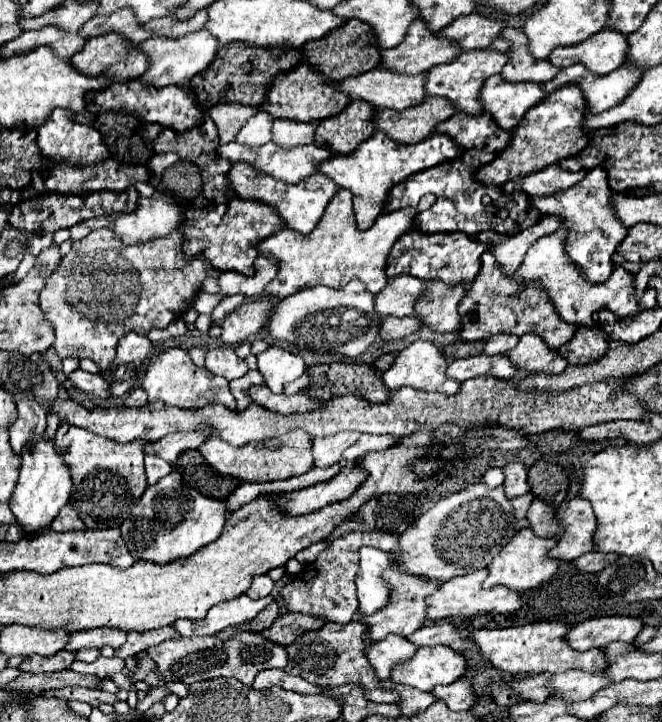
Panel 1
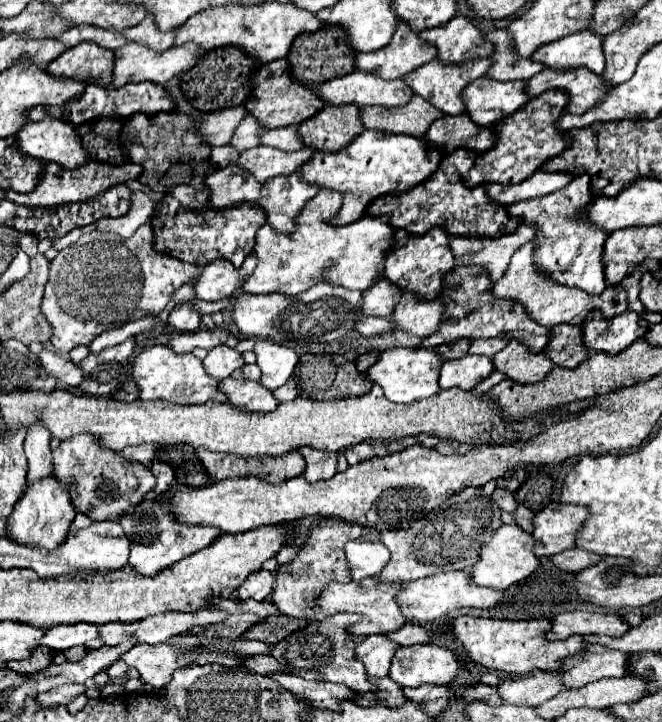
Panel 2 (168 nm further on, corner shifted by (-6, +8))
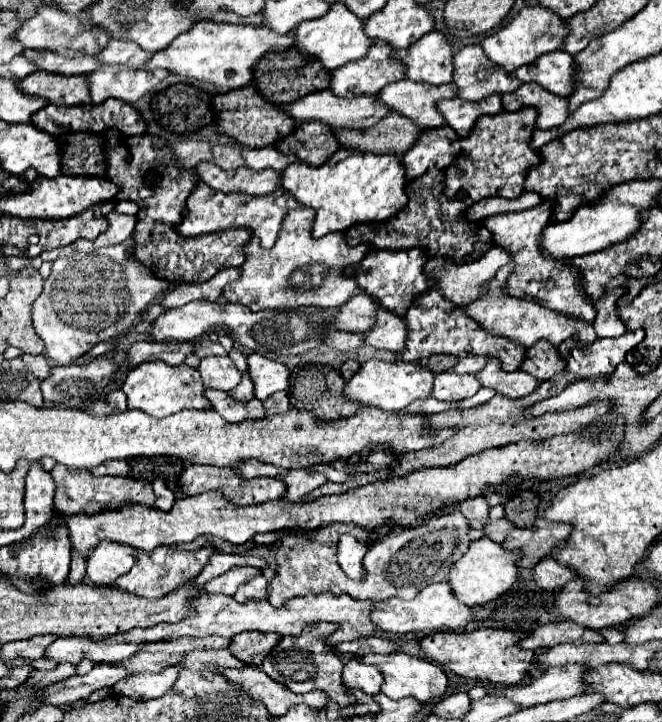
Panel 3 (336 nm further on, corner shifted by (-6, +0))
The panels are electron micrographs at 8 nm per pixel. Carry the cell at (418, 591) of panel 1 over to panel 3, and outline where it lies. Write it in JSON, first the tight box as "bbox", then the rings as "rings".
{"bbox":[110,593,378,645],"rings":[[[202,593],[194,597],[194,609],[196,615],[182,619],[178,623],[160,623],[152,629],[132,629],[124,635],[114,635],[110,641],[164,641],[164,639],[176,639],[176,637],[208,637],[208,635],[222,635],[222,637],[234,637],[242,631],[262,631],[262,633],[278,633],[282,637],[286,635],[300,635],[304,627],[314,627],[320,621],[336,623],[340,629],[328,637],[328,645],[338,645],[342,641],[356,641],[360,637],[372,637],[378,627],[372,623],[372,605],[374,601],[358,601],[350,595],[332,595],[332,593],[320,593],[320,595],[306,595],[300,599],[290,599],[284,607],[274,609],[268,601],[248,601],[238,603],[234,597],[228,595],[208,595]]]}

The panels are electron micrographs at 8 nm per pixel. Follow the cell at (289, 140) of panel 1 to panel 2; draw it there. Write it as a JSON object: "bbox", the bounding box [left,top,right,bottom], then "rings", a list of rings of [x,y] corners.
{"bbox":[260,127,302,151],"rings":[[[282,127],[282,129],[266,129],[260,135],[260,145],[276,147],[280,151],[298,151],[302,149],[302,139],[296,127]]]}

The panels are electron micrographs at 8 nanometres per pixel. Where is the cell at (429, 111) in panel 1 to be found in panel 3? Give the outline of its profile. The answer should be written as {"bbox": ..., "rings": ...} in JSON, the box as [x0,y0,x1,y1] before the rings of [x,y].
{"bbox":[336,113,422,155],"rings":[[[388,113],[380,123],[368,129],[336,129],[342,147],[396,155],[404,155],[420,135],[422,129],[412,119],[398,113]]]}

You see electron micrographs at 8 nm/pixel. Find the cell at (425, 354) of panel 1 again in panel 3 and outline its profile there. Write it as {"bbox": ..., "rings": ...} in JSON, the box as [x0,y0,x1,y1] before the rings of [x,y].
{"bbox":[344,359,434,411],"rings":[[[370,359],[362,363],[360,371],[346,383],[344,395],[362,405],[374,405],[386,411],[400,411],[416,399],[428,399],[432,391],[432,381],[434,373],[422,367],[420,363],[404,363],[404,361],[386,363],[380,359]]]}

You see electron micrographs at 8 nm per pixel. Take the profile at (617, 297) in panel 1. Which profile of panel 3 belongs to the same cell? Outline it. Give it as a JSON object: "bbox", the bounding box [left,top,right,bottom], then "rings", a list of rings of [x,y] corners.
{"bbox":[466,261,598,347],"rings":[[[510,261],[508,265],[504,265],[496,273],[496,279],[492,279],[492,283],[488,283],[488,291],[484,295],[480,295],[480,299],[476,299],[470,305],[466,305],[466,313],[472,319],[476,319],[488,333],[504,335],[504,337],[508,337],[512,341],[518,341],[524,347],[532,347],[540,339],[548,339],[552,345],[560,345],[562,341],[566,341],[572,335],[576,335],[580,343],[594,343],[594,339],[598,335],[596,335],[592,323],[576,319],[572,315],[564,315],[564,313],[552,311],[552,309],[542,307],[538,303],[516,299],[516,297],[508,295],[506,285],[508,285],[508,275],[512,271],[514,271],[514,263]]]}

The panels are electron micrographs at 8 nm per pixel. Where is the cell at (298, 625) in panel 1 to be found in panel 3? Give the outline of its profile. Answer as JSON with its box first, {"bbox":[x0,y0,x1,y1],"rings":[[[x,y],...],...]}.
{"bbox":[230,631,282,665],"rings":[[[244,631],[236,635],[230,643],[230,653],[248,665],[260,665],[264,657],[278,645],[282,637],[274,633],[260,633],[260,631]]]}

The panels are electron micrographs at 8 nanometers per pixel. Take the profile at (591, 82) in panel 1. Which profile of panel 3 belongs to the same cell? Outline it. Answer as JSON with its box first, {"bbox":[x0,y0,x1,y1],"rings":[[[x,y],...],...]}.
{"bbox":[502,83,568,129],"rings":[[[524,83],[514,93],[506,93],[502,97],[504,111],[518,111],[522,107],[536,107],[540,111],[540,119],[536,121],[538,129],[550,129],[560,127],[568,117],[568,99],[550,93],[538,83]]]}

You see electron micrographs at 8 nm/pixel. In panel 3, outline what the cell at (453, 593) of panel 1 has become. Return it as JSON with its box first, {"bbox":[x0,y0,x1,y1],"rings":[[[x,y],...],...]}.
{"bbox":[372,583,472,633],"rings":[[[432,583],[420,589],[420,593],[412,601],[394,597],[388,601],[374,603],[374,613],[372,613],[372,621],[378,625],[378,629],[390,633],[416,633],[416,631],[442,631],[442,629],[456,631],[460,627],[466,627],[470,617],[472,609],[468,609],[464,603],[456,599],[448,583]]]}

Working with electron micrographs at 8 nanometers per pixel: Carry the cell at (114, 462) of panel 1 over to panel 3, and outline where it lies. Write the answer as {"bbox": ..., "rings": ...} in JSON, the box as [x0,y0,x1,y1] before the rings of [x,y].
{"bbox":[52,465,156,517],"rings":[[[56,465],[52,471],[54,483],[56,483],[56,495],[54,495],[54,507],[58,513],[70,517],[70,515],[94,515],[106,509],[116,509],[128,503],[142,503],[142,505],[154,505],[156,495],[152,491],[150,481],[142,479],[130,479],[130,477],[94,477],[88,469],[68,469],[64,465]]]}

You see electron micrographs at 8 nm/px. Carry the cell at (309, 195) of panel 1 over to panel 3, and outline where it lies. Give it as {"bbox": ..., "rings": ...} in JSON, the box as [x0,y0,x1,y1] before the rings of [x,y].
{"bbox":[176,183,300,249],"rings":[[[198,183],[194,193],[188,197],[186,207],[188,213],[184,215],[182,223],[176,227],[176,231],[184,237],[196,237],[196,235],[204,235],[204,233],[214,233],[214,231],[226,231],[226,229],[234,229],[234,227],[246,227],[250,229],[256,237],[260,237],[260,243],[264,249],[272,249],[276,239],[278,239],[278,231],[282,227],[282,219],[286,217],[286,213],[290,209],[298,209],[300,203],[296,199],[288,199],[288,209],[280,209],[274,205],[276,195],[266,195],[266,197],[252,197],[252,195],[240,195],[240,193],[218,193],[212,191],[212,187],[208,187],[206,183]]]}

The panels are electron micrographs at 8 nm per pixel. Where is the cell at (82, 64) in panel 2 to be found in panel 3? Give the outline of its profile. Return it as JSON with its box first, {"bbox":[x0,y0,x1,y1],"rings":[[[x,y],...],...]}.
{"bbox":[20,71,92,105],"rings":[[[34,71],[32,75],[28,75],[28,79],[20,81],[20,87],[24,87],[24,91],[28,91],[28,95],[48,97],[50,103],[56,103],[56,105],[92,103],[86,75],[64,77],[58,73]]]}

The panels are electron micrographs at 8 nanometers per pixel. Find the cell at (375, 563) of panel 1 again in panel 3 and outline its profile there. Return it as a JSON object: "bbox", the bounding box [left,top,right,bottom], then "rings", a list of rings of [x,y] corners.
{"bbox":[338,533,368,579],"rings":[[[350,533],[340,537],[338,563],[348,577],[352,577],[352,579],[364,579],[366,577],[364,563],[362,563],[366,551],[368,551],[368,547],[364,543],[360,543],[358,539],[354,539]]]}

